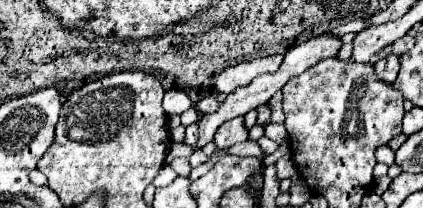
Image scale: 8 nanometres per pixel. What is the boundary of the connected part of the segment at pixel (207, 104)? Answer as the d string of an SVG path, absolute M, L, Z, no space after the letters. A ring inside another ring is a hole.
M205 97L205 99L201 99L197 103L197 111L203 113L203 115L207 115L211 111L217 111L219 109L219 103L221 103L221 99L217 99L217 97Z

